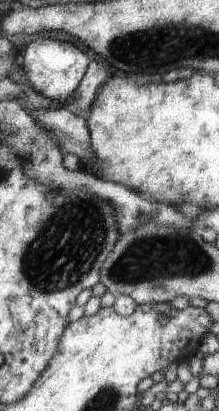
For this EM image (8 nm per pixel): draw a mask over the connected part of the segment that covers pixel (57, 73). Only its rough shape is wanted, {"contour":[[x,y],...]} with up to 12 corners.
{"contour":[[45,35],[19,60],[30,85],[68,105],[92,61],[84,49]]}

